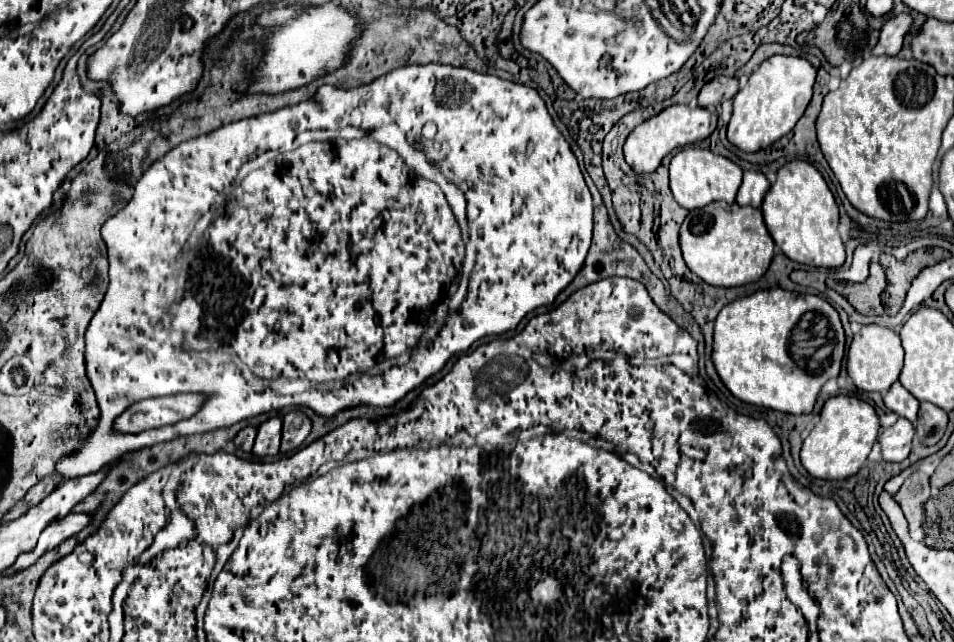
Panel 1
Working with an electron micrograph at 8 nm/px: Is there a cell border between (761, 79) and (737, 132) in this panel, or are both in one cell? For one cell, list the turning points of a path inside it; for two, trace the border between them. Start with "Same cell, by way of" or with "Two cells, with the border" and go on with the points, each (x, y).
Same cell, by way of (742, 131)

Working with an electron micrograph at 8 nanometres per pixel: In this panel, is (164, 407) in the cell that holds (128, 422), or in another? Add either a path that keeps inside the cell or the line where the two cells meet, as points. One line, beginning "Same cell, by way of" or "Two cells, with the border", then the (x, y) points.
Same cell, by way of (125, 417)

